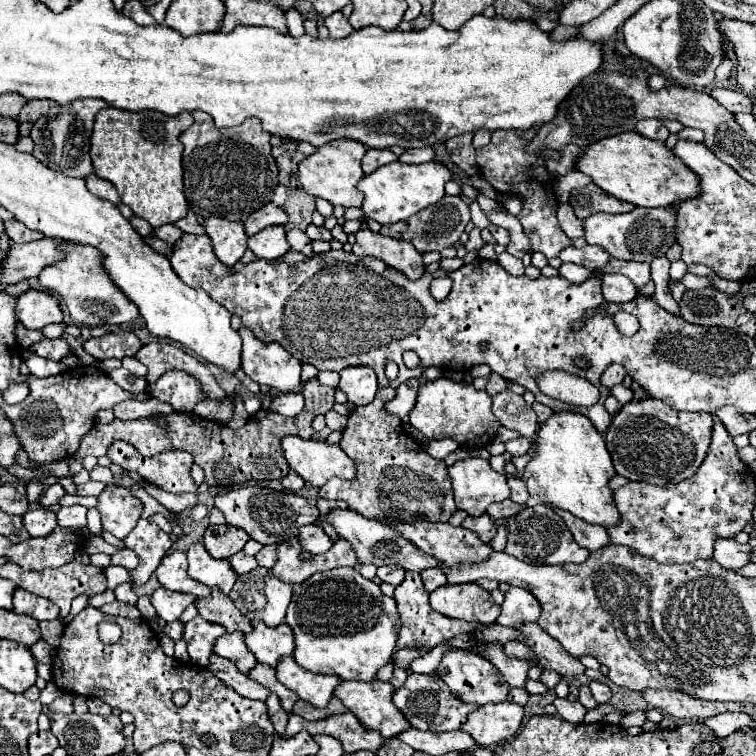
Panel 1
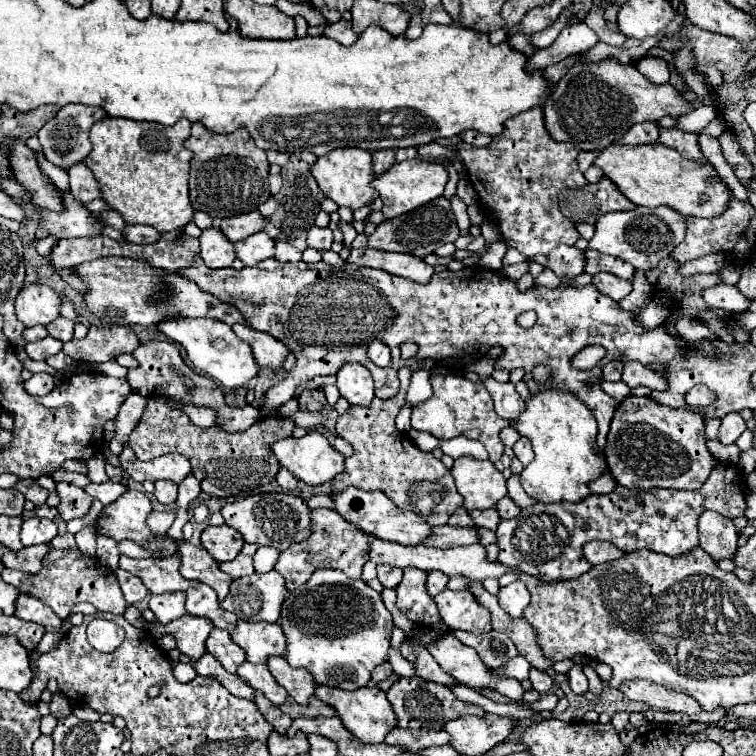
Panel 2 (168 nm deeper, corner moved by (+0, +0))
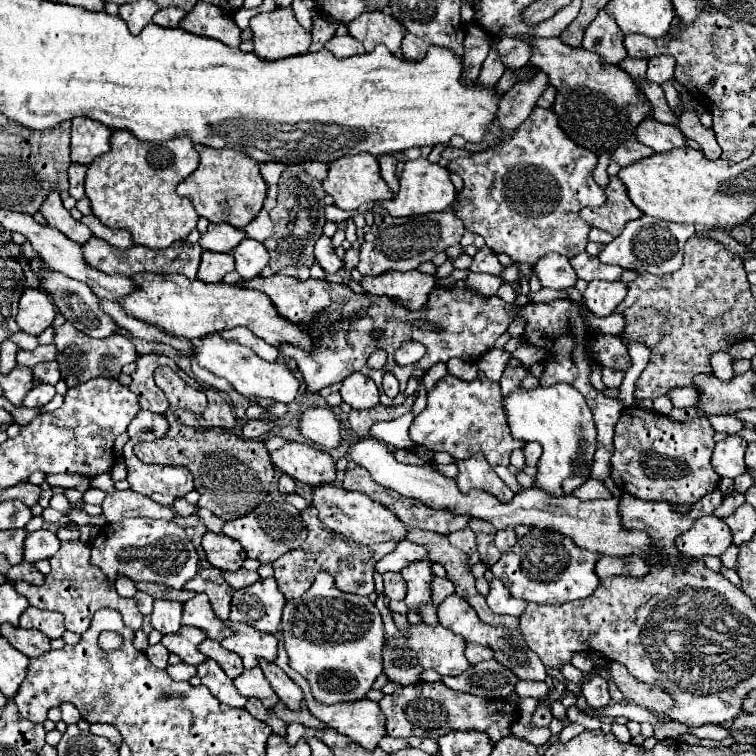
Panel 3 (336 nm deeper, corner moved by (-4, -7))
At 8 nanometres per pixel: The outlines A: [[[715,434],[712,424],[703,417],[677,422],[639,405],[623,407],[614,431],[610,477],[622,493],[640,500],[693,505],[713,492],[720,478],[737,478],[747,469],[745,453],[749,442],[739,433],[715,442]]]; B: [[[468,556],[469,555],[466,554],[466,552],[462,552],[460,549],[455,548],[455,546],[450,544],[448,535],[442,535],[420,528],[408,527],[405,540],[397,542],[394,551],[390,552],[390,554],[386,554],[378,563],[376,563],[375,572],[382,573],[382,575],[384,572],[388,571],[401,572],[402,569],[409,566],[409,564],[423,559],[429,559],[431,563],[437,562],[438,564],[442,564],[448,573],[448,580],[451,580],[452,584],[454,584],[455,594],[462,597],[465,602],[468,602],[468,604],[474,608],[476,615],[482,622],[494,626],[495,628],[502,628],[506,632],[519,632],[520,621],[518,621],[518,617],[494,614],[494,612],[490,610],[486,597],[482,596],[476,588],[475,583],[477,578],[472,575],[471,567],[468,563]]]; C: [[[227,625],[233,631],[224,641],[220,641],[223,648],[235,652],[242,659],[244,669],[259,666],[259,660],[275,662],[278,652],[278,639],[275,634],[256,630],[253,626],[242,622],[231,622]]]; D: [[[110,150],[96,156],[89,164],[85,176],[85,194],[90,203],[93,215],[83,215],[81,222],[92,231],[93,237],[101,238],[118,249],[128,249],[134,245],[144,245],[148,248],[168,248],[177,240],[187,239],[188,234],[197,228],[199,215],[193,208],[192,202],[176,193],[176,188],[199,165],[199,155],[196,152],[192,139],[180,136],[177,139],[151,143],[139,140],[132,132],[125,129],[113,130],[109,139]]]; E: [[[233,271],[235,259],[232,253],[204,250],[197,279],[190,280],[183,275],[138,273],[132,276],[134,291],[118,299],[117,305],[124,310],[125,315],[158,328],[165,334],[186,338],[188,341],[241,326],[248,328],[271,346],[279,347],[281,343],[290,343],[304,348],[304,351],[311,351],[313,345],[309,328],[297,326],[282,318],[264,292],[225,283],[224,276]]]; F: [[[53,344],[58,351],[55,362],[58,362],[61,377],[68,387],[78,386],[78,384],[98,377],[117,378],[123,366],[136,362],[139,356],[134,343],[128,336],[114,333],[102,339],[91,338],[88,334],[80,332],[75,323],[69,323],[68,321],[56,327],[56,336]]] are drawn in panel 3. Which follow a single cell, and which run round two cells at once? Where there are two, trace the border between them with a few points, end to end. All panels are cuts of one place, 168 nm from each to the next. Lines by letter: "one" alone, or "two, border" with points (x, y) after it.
A: two, border (715, 442), (710, 462), (711, 467), (721, 477)
B: two, border (405, 540), (409, 539), (412, 542), (421, 544), (429, 558)
C: one
D: two, border (93, 214), (105, 225), (124, 228), (135, 244)
E: two, border (196, 279), (208, 283), (223, 281)
F: one

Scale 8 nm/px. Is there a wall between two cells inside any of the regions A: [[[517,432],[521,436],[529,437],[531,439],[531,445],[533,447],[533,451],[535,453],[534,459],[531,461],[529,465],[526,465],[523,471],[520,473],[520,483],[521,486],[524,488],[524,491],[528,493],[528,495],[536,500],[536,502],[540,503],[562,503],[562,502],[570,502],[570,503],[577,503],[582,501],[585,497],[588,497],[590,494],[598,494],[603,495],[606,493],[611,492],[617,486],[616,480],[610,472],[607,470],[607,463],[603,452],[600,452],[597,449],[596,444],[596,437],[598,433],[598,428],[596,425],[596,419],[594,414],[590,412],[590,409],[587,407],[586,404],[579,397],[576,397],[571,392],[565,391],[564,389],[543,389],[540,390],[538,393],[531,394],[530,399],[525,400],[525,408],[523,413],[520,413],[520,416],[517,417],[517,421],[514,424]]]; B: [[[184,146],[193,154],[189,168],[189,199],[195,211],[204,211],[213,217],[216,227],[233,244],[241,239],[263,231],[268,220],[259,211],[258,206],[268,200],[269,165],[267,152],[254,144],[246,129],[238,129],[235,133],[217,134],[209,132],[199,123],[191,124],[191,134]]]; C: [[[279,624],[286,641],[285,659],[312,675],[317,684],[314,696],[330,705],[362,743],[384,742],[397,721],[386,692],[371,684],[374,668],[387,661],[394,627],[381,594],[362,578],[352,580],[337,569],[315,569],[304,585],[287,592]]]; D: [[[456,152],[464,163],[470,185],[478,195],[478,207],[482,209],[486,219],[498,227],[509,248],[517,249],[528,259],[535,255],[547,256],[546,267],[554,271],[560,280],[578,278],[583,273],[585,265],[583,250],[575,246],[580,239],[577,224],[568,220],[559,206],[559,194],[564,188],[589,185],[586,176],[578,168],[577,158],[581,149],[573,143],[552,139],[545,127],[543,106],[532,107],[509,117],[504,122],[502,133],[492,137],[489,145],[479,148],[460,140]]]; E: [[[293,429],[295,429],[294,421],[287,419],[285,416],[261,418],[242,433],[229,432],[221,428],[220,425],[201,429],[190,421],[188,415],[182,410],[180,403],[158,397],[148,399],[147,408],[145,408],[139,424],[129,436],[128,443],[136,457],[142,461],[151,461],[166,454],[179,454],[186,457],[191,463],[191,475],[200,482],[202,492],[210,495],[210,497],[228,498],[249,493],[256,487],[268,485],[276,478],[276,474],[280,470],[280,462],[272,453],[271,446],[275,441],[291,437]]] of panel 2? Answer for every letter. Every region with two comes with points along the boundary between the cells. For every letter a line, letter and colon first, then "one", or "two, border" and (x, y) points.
A: two, border (607, 471), (594, 478), (588, 484), (588, 490), (591, 493)
B: two, border (256, 210), (226, 216), (216, 221)
C: two, border (371, 684), (353, 690), (327, 685), (317, 686)
D: two, border (574, 246), (561, 243), (550, 250), (547, 255)
E: one

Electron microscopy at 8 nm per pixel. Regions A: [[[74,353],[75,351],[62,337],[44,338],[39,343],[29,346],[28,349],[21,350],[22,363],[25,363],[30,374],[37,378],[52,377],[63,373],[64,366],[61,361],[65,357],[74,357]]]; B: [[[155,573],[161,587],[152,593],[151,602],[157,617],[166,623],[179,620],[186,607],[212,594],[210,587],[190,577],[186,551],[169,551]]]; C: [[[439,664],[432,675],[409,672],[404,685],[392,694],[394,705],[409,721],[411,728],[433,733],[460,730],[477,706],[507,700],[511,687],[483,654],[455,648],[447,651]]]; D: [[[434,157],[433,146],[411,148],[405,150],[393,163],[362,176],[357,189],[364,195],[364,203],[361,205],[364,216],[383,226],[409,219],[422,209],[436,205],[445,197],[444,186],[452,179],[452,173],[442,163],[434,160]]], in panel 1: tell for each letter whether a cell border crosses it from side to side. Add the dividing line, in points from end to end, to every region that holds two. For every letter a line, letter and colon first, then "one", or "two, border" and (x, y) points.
A: two, border (28, 349), (41, 356), (46, 356), (60, 362)
B: two, border (161, 587), (190, 593), (197, 598)
C: two, border (434, 674), (447, 686), (453, 696), (465, 703), (473, 703), (476, 706)
D: two, border (396, 160), (407, 163), (433, 160)

